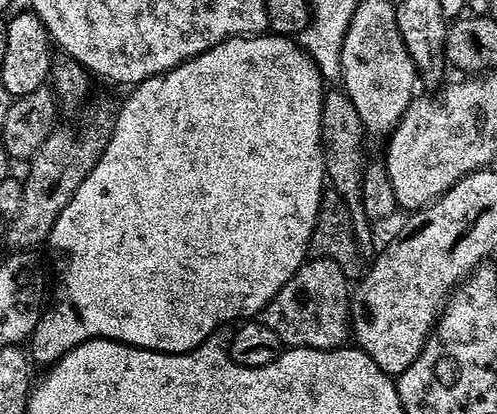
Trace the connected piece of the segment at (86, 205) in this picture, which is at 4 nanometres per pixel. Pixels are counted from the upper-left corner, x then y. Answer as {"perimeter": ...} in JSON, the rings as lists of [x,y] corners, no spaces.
{"perimeter":[[[277,34],[233,36],[184,61],[171,72],[142,81],[131,92],[134,93],[123,102],[122,109],[117,109],[114,132],[104,154],[88,178],[84,178],[72,202],[64,206],[60,218],[56,218],[56,226],[50,231],[49,243],[55,244],[70,259],[66,264],[66,300],[70,304],[58,304],[41,317],[28,344],[35,365],[53,365],[85,340],[116,340],[133,348],[150,348],[153,352],[192,352],[222,324],[257,317],[254,315],[265,310],[284,282],[306,263],[311,251],[310,239],[327,183],[321,140],[324,81],[314,59],[302,49],[301,43]]]}

